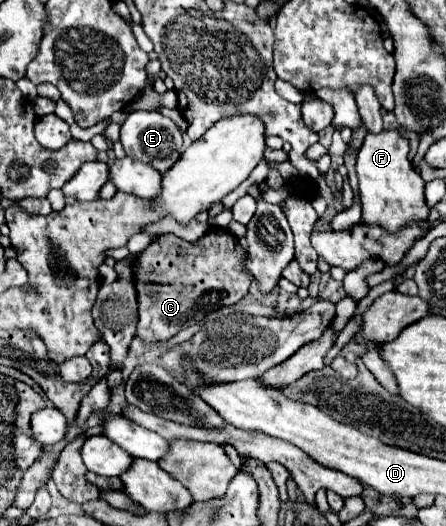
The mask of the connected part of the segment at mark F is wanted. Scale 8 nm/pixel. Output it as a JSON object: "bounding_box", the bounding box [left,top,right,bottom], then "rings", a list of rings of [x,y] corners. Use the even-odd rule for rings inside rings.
{"bounding_box":[357,131,429,231],"rings":[[[399,131],[367,133],[363,147],[357,153],[357,177],[359,177],[359,193],[363,203],[363,223],[377,223],[387,231],[399,231],[403,223],[413,219],[427,219],[429,207],[423,199],[425,181],[417,173],[417,169],[407,159],[409,141],[399,135]]]}

